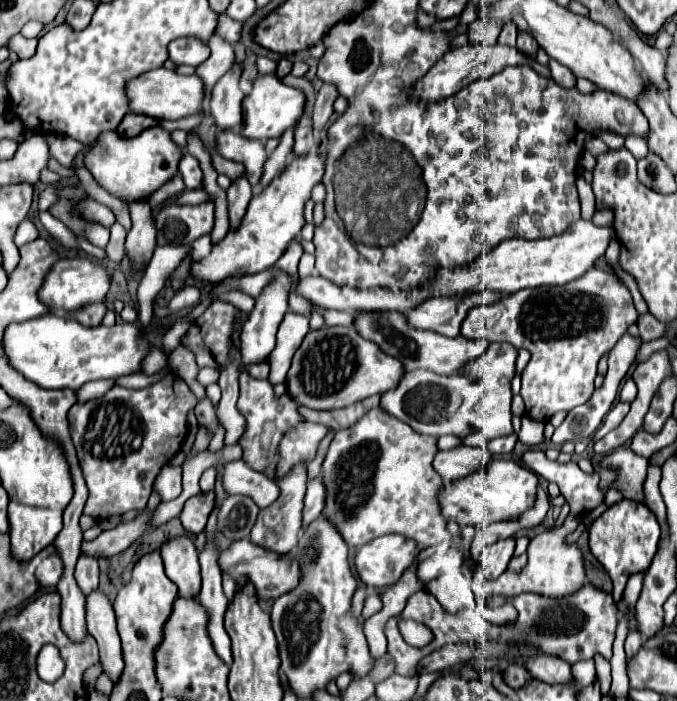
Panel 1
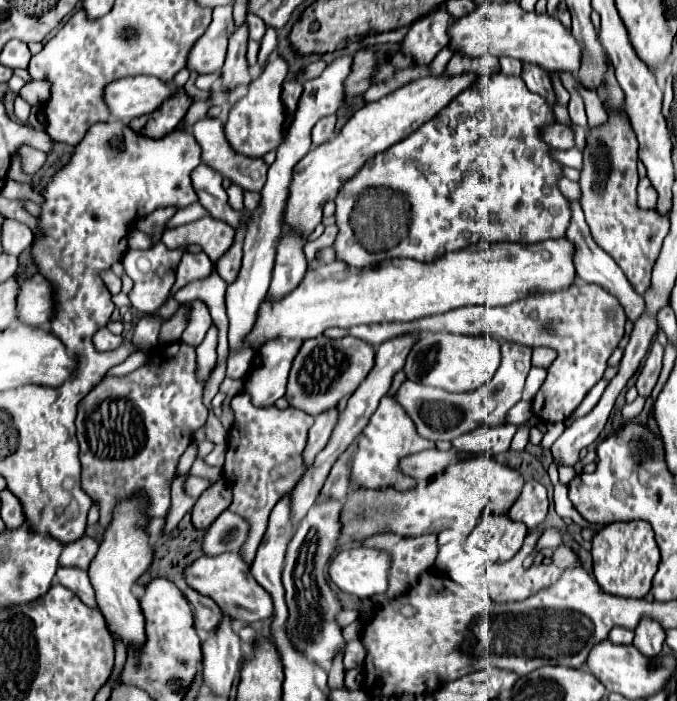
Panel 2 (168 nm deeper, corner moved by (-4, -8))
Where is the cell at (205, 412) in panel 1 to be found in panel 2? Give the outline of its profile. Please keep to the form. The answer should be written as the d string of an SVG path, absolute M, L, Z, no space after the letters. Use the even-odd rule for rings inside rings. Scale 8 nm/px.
M211 326L205 340L197 346L197 378L203 382L203 386L209 382L209 376L217 362L217 328Z

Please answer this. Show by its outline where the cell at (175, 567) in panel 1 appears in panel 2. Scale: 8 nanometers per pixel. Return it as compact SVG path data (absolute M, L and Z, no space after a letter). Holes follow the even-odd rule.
M183 588L183 594L185 594L187 602L191 604L195 630L211 632L211 628L215 628L215 624L219 624L219 616L221 616L219 606L209 596L203 596L193 588Z

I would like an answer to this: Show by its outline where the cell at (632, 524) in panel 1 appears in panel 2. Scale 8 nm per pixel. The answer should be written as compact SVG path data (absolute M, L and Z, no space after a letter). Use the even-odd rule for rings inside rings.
M611 522L593 534L591 544L595 580L603 590L623 598L643 598L651 590L651 578L659 564L659 548L647 522Z

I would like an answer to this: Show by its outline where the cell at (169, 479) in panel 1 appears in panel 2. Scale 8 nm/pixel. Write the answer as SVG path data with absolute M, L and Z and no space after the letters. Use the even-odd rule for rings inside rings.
M189 476L189 478L183 482L183 492L185 492L187 496L191 496L193 500L197 500L197 496L199 496L205 488L209 488L209 482L203 480L203 478L197 478L197 476Z

